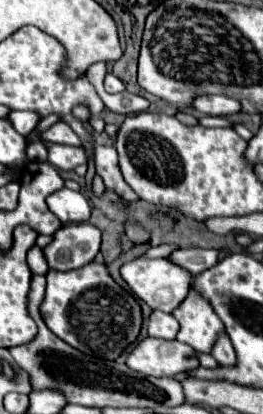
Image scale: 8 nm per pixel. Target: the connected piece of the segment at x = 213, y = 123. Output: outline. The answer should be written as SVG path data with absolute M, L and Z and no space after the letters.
M202 115L198 121L200 121L200 125L206 125L206 127L230 127L232 125L232 121L226 119L226 117L206 117L206 115Z

